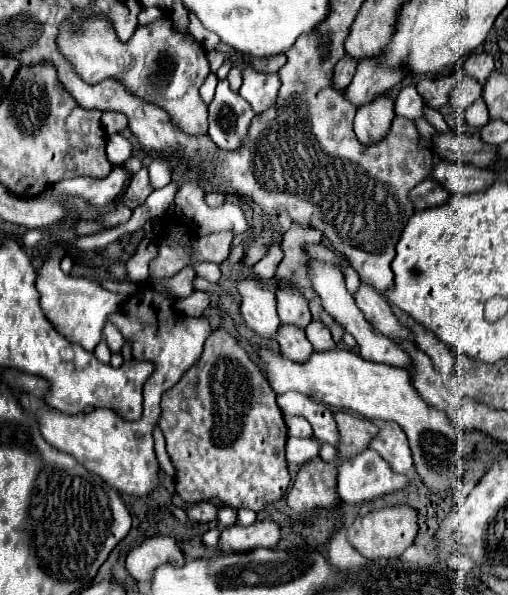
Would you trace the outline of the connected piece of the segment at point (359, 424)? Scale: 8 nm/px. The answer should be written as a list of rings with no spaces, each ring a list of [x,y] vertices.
[[[336,410],[334,420],[340,434],[340,444],[336,446],[340,462],[364,452],[368,448],[368,442],[378,434],[378,426],[372,420],[352,416],[344,410]]]

